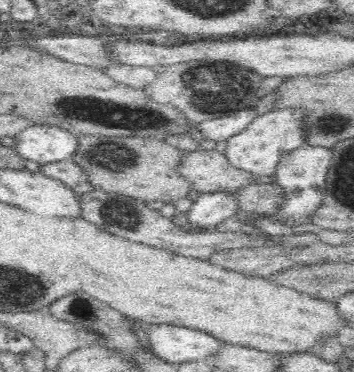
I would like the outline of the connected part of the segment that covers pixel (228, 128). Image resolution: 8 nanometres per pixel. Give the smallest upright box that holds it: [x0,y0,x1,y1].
[198,111,261,146]

